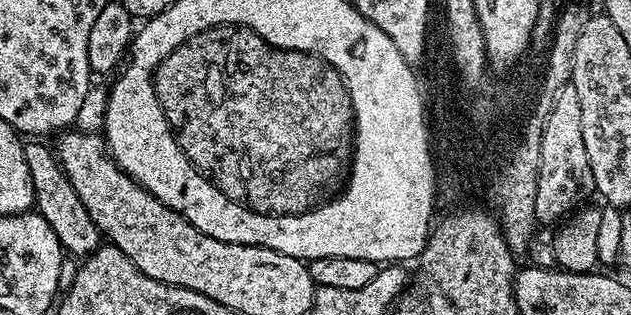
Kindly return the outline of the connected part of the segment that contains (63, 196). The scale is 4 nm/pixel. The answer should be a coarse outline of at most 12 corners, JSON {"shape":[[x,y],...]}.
{"shape":[[45,141],[24,145],[34,206],[67,255],[100,235]]}

